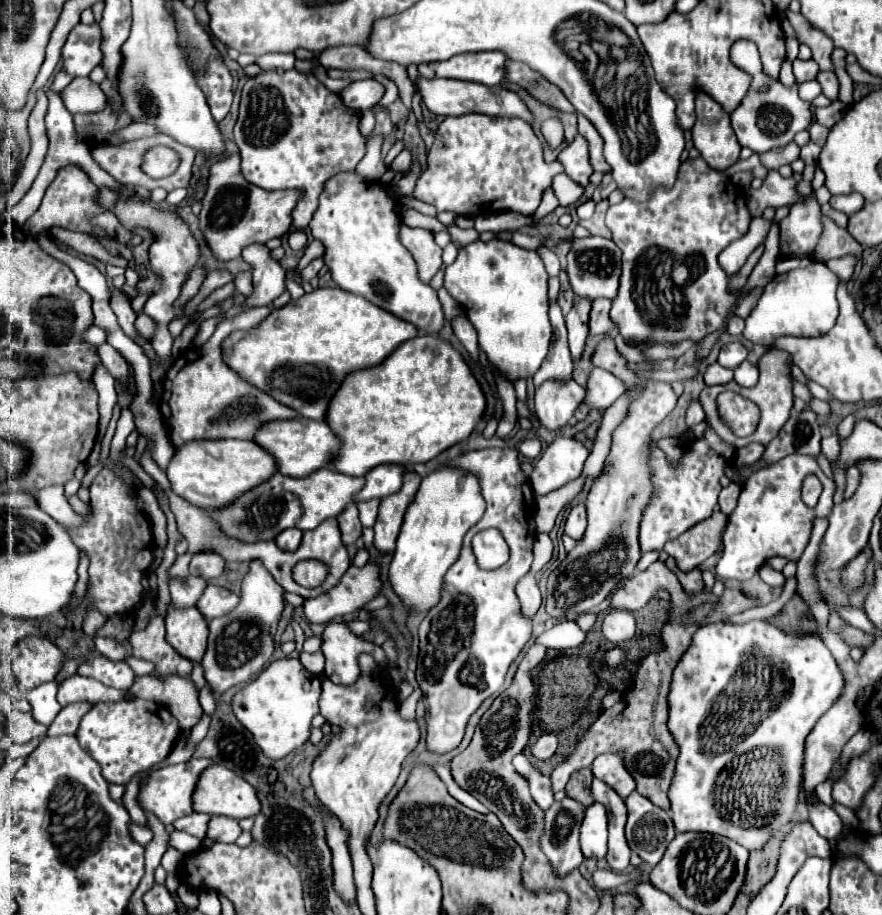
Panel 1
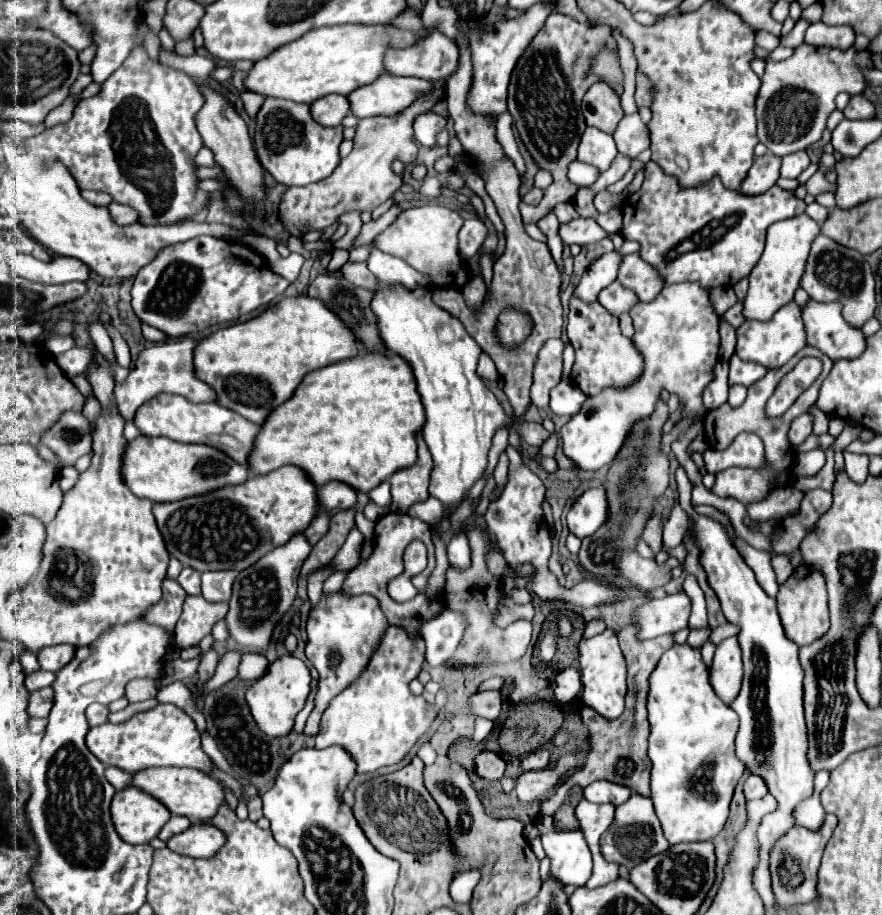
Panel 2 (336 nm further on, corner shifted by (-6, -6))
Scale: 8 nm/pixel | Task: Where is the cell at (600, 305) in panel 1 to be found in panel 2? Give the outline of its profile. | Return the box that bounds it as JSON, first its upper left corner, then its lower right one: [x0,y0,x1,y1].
[598,281,638,317]

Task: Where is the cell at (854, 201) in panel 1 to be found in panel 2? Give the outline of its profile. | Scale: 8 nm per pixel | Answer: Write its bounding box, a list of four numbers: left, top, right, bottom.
[806,203,830,223]

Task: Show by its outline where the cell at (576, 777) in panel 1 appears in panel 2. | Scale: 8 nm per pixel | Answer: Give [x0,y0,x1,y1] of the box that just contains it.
[554,803,578,829]

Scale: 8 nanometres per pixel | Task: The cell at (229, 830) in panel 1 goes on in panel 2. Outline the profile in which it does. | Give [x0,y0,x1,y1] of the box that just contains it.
[166,823,228,859]

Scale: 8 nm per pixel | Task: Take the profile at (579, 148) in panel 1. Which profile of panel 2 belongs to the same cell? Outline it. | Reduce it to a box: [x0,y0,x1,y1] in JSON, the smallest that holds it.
[578,127,618,173]

